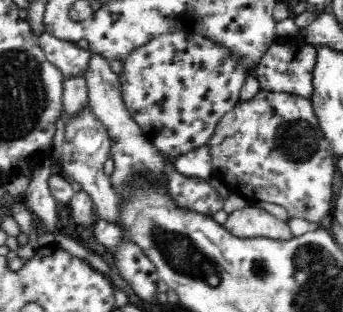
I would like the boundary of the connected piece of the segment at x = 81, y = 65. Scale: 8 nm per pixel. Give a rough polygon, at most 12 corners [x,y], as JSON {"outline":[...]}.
{"outline":[[45,30],[38,36],[47,60],[65,76],[83,73],[89,52]]}

